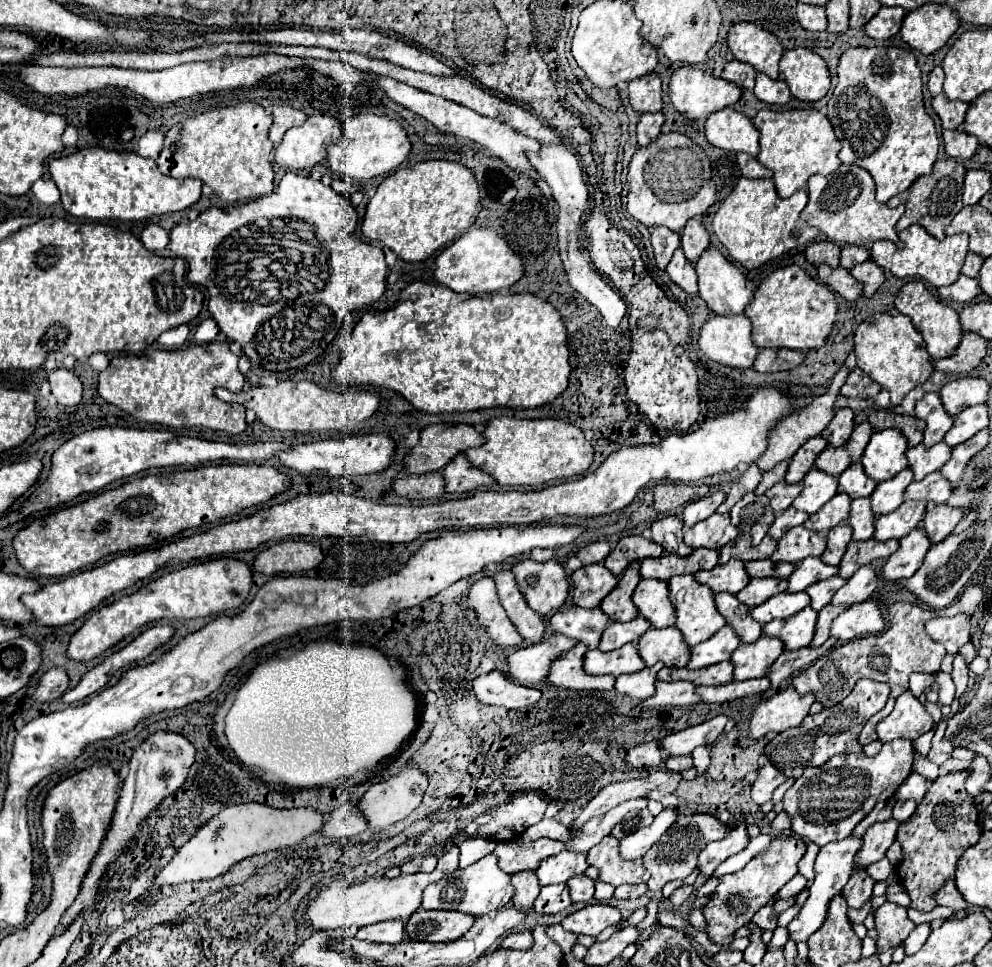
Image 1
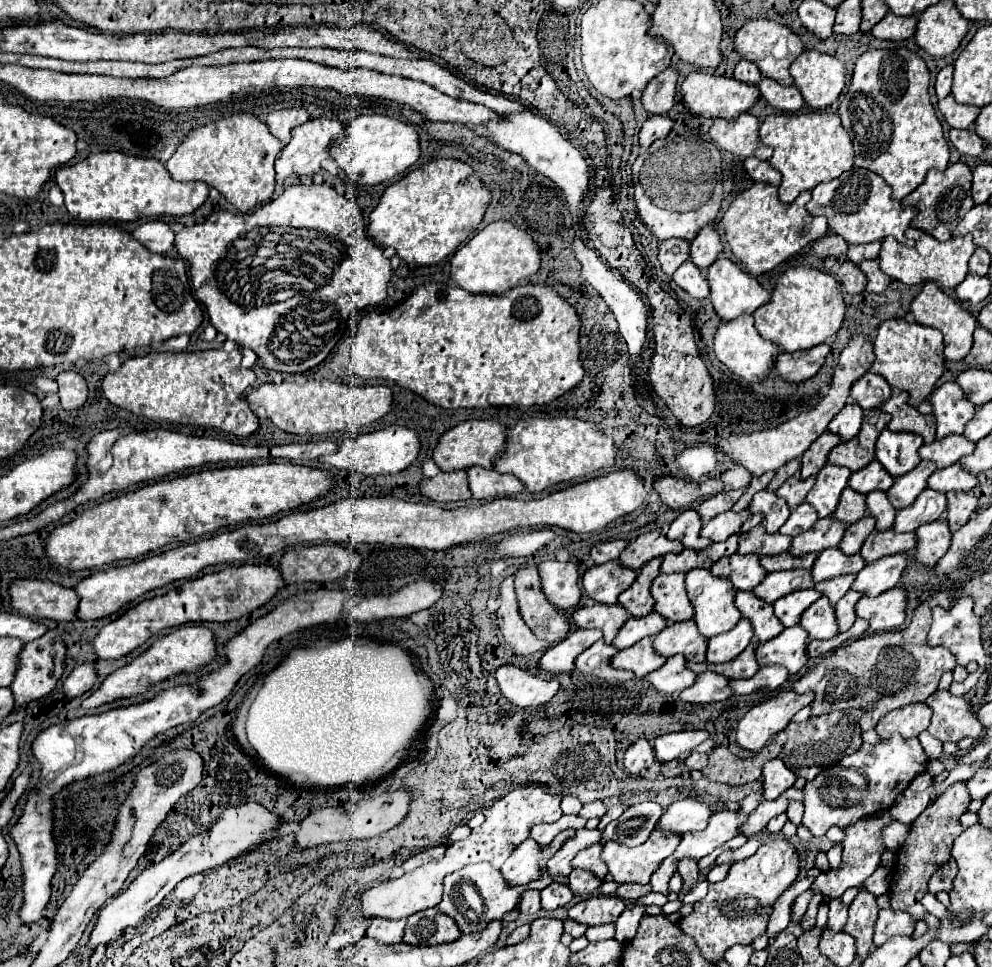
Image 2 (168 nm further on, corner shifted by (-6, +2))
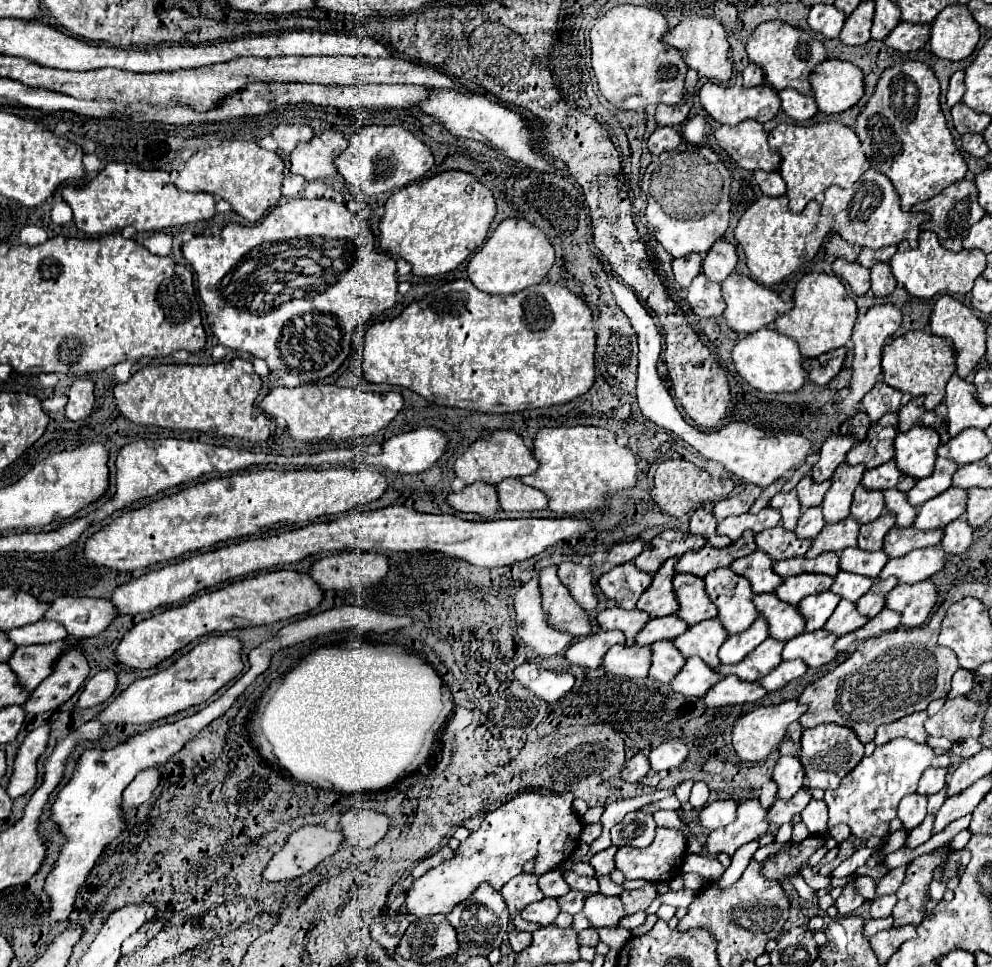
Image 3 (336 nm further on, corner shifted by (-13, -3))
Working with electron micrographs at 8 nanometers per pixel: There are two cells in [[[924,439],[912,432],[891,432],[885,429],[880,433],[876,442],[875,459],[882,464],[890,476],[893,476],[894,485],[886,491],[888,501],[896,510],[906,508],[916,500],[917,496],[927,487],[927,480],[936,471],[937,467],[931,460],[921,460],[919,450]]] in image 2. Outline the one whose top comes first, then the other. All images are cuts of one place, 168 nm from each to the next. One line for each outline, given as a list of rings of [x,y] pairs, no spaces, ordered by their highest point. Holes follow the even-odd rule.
[[[885,429],[876,442],[875,459],[894,479],[911,472],[922,462],[919,450],[924,439],[912,432]]]
[[[922,460],[911,472],[895,478],[894,485],[886,491],[888,501],[896,510],[906,508],[927,487],[927,480],[937,467],[931,460]]]

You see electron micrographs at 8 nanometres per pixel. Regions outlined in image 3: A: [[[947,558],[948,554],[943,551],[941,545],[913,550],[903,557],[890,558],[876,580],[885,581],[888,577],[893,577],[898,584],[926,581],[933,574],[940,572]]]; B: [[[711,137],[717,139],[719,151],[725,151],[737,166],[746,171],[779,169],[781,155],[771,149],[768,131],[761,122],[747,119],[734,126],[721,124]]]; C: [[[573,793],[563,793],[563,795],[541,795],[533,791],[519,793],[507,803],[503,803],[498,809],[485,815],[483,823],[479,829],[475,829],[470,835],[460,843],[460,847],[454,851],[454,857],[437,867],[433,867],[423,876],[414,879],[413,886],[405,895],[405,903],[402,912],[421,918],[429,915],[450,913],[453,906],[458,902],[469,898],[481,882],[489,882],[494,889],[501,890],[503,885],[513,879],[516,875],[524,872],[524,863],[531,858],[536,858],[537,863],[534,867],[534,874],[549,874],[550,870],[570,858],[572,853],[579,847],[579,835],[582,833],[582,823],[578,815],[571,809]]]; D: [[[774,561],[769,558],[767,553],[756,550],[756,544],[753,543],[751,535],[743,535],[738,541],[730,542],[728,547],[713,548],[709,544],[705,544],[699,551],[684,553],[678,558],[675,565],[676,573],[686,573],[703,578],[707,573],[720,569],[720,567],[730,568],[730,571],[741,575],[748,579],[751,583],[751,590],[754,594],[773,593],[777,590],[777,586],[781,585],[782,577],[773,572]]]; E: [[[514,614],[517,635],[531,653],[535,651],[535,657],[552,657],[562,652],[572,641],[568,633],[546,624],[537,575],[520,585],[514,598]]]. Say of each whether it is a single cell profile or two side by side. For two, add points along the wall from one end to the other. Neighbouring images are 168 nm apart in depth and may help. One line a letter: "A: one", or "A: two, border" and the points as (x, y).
A: one
B: one
C: one
D: two, border (755, 550), (745, 556), (740, 556), (730, 567)
E: one

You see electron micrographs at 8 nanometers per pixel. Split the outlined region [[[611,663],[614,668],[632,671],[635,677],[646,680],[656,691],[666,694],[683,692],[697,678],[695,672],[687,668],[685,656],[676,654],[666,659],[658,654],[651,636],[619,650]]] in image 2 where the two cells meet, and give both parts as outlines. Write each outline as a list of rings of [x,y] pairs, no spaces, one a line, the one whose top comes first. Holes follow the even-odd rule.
[[[648,636],[615,653],[611,663],[614,668],[632,671],[635,677],[643,679],[667,662],[666,657],[656,652],[653,637]]]
[[[674,655],[667,658],[667,662],[654,672],[643,677],[656,691],[666,694],[679,694],[694,684],[697,675],[687,668],[687,658]]]

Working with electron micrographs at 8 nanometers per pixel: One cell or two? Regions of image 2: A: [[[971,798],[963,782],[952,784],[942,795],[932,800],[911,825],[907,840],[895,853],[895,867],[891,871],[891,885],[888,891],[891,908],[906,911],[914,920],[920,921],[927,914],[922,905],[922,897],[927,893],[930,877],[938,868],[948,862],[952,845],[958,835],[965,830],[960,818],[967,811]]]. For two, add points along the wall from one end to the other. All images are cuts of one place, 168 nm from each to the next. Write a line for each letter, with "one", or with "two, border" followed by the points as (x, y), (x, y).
A: one

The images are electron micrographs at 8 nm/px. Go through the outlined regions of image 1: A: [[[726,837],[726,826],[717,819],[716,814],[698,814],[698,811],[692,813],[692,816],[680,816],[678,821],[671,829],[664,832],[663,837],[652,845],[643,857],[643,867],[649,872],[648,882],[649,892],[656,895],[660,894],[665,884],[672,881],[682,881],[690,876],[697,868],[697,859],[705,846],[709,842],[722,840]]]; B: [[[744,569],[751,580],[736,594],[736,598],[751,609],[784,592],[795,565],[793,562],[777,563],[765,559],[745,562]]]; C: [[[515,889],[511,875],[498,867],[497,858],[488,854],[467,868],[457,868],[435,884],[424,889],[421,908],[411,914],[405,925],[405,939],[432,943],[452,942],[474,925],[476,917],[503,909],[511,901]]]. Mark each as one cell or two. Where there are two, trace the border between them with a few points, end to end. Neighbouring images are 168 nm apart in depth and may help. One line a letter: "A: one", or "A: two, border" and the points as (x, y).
A: one
B: two, border (751, 579), (753, 577), (765, 576), (786, 579)
C: two, border (421, 907), (424, 909), (455, 909), (460, 912), (471, 913), (475, 917)

